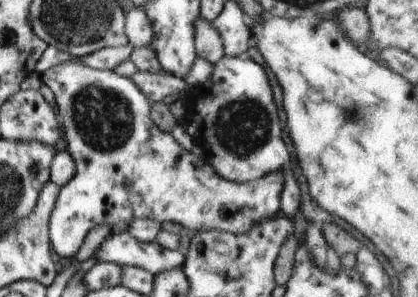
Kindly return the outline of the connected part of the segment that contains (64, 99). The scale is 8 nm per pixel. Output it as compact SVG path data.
M66 61L56 67L47 69L42 75L41 80L45 85L48 85L55 95L56 103L58 104L59 116L62 120L61 127L65 129L64 137L68 144L68 151L74 159L76 165L76 175L60 188L60 193L57 195L53 209L48 214L48 246L50 255L57 260L66 260L74 257L78 253L79 246L82 245L84 238L88 235L90 229L94 229L96 225L130 225L134 218L136 219L154 219L163 222L174 222L180 224L186 232L196 233L200 231L218 230L230 232L234 234L248 233L252 227L260 224L264 220L280 215L281 205L280 197L284 185L284 175L282 173L268 173L264 177L258 177L256 181L248 181L248 183L236 183L220 177L210 163L203 158L202 154L195 151L186 151L175 139L171 133L162 131L154 125L152 117L150 117L151 102L148 97L141 91L140 87L132 81L132 77L122 76L114 70L92 69L88 65L84 65L82 61Z

